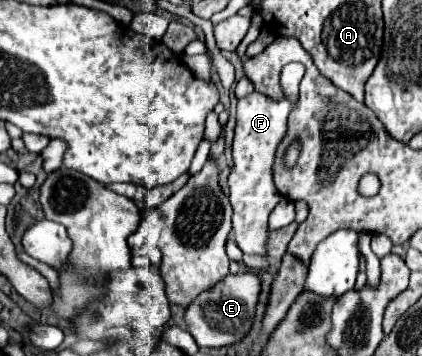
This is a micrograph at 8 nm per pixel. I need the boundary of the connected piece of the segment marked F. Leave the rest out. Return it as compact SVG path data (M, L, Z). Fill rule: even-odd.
M250 93L248 97L238 99L238 115L236 115L236 135L234 135L234 167L230 171L230 203L234 209L232 225L234 225L234 241L244 253L262 255L266 253L266 237L268 237L268 215L280 201L280 193L272 181L272 161L274 151L280 139L286 133L286 105L282 101L270 101L262 93Z

